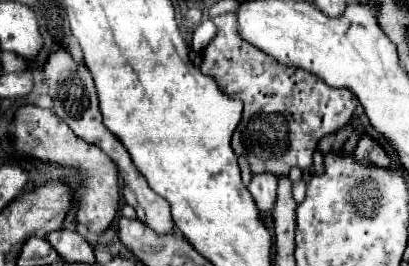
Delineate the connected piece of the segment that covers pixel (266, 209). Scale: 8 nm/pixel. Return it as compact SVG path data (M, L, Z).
M253 173L249 191L263 215L273 213L275 195L277 195L277 177L273 173Z

